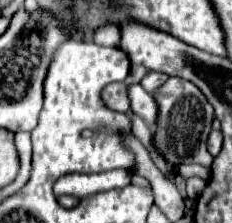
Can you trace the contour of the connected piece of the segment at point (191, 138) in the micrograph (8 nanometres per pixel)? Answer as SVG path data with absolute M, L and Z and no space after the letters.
M169 78L161 88L157 88L155 100L159 134L153 134L153 148L167 160L167 164L197 162L203 166L211 166L213 158L207 152L207 136L211 132L213 106L207 102L201 90L183 78Z

